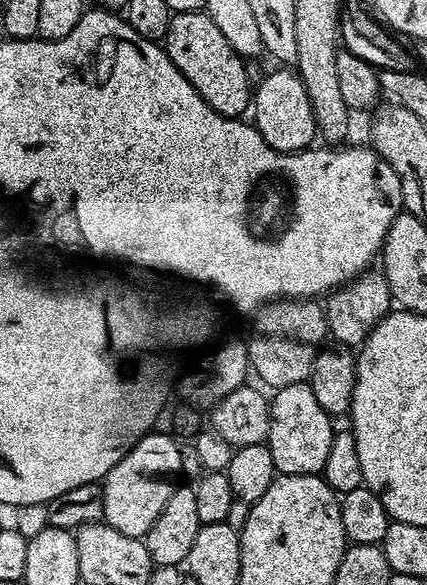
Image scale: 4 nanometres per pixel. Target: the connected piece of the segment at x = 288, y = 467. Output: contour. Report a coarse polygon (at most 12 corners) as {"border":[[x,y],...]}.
{"border":[[311,384],[270,397],[280,475],[323,474],[333,418]]}

